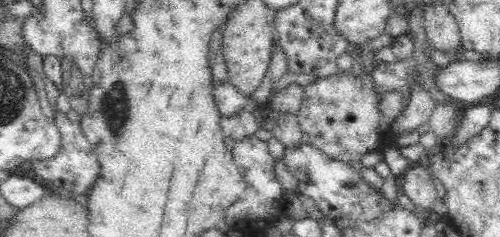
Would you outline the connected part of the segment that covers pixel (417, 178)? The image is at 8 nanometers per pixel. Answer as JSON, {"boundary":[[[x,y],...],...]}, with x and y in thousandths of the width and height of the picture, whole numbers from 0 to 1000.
{"boundary":[[[820,692],[816,713],[812,709],[802,738],[802,751],[796,751],[794,768],[804,789],[808,823],[820,840],[824,865],[856,890],[862,890],[868,865],[872,865],[872,840],[878,831],[872,819],[872,802],[868,802],[868,755],[838,692]]]}

